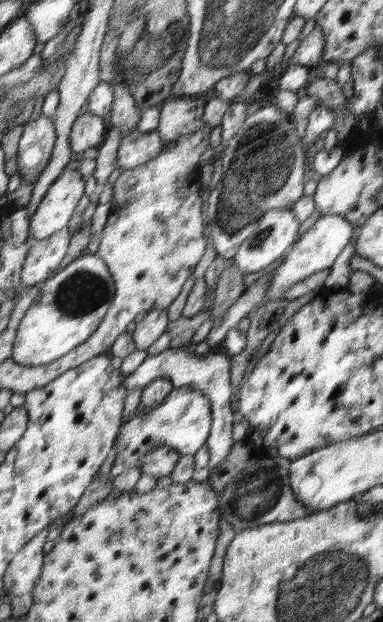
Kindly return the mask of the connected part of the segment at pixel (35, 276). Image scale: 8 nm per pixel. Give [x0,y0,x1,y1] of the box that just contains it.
[23,227,72,287]

